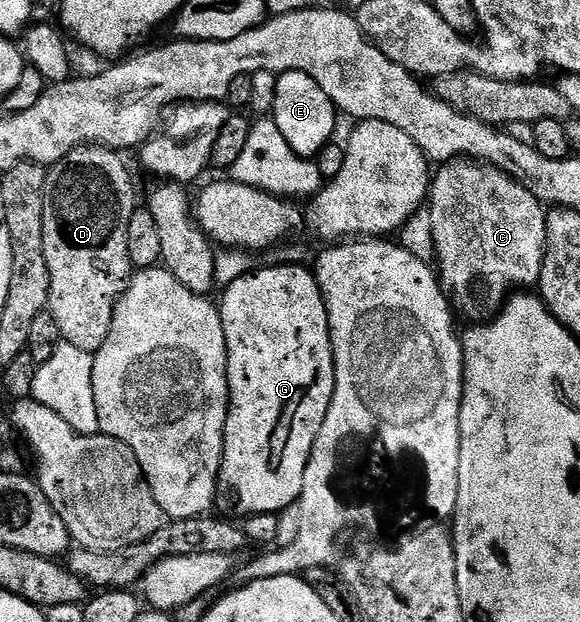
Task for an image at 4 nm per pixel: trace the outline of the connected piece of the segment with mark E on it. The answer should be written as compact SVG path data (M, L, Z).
M299 71L285 72L278 76L271 117L294 153L310 158L317 156L334 138L333 133L339 119L335 105L325 91L309 75Z

